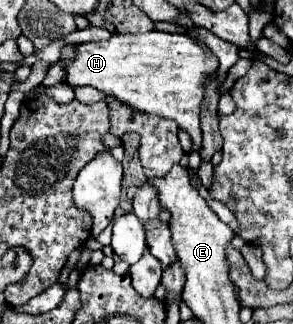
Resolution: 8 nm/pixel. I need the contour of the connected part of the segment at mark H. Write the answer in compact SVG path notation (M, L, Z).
M151 31L151 33L113 33L107 41L97 43L81 43L75 45L75 57L71 61L65 61L65 77L63 83L69 87L95 87L103 91L107 97L115 97L117 101L145 111L155 113L159 117L173 119L181 129L185 129L191 135L193 149L197 151L201 147L201 129L199 129L199 103L203 99L203 83L209 77L217 77L217 57L207 57L205 51L187 35L183 33L163 33L163 31Z

